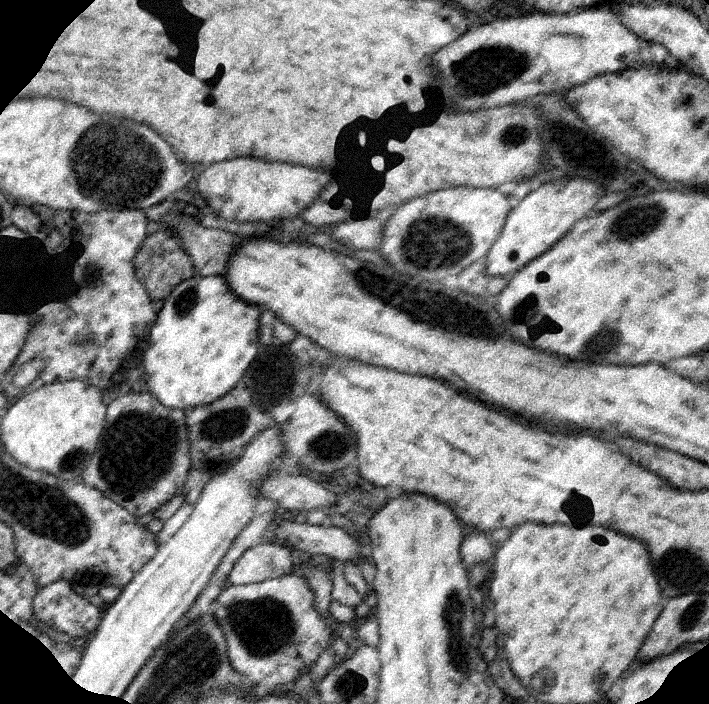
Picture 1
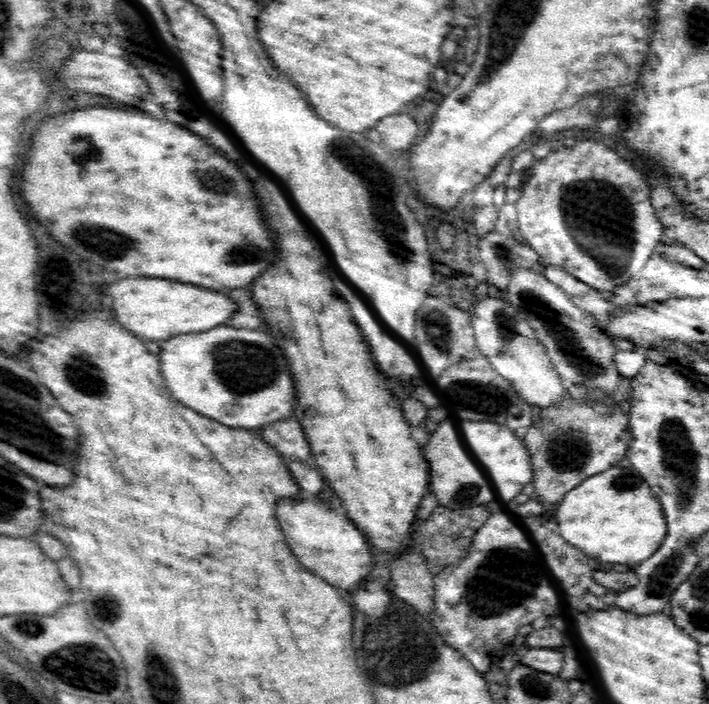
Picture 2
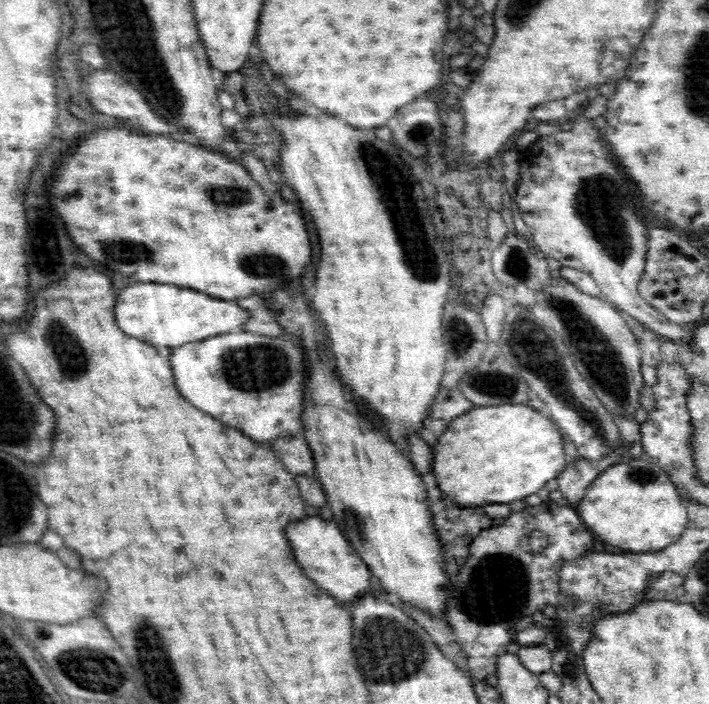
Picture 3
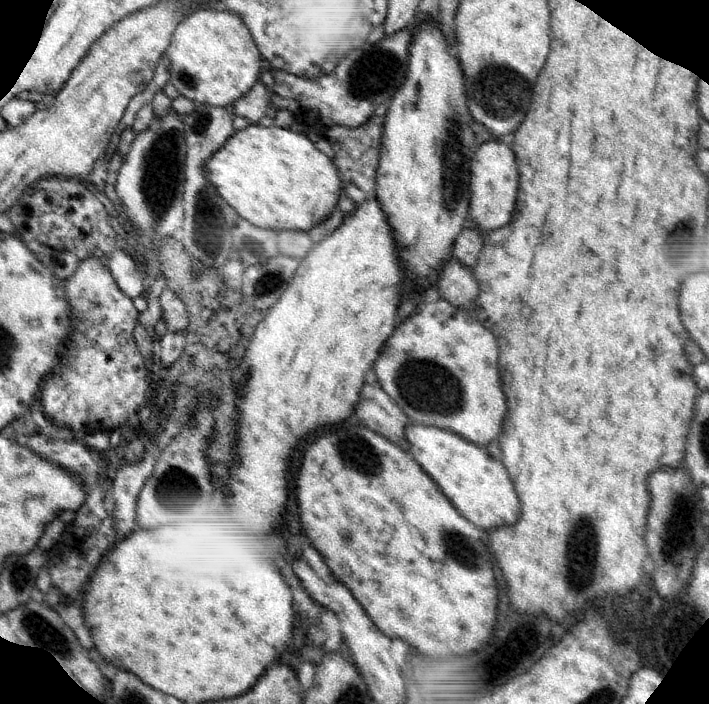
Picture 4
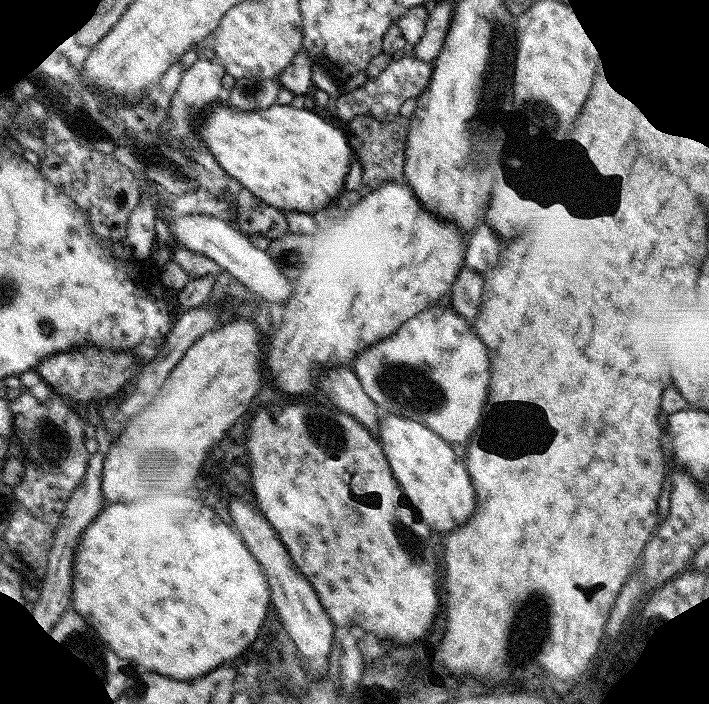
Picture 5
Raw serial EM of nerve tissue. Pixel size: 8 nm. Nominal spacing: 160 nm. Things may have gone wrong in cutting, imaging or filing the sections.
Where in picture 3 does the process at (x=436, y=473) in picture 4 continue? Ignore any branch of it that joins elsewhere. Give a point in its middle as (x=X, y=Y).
(x=161, y=315)

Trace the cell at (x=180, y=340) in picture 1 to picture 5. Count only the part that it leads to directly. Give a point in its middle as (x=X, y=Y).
(x=291, y=158)

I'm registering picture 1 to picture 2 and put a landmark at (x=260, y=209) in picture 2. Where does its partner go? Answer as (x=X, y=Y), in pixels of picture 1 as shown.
(x=526, y=369)

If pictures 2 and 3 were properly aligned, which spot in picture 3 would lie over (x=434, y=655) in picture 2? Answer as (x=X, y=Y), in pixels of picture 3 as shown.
(x=430, y=658)

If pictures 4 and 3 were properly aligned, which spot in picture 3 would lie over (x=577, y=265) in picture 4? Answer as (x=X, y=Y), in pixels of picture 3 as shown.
(x=223, y=552)

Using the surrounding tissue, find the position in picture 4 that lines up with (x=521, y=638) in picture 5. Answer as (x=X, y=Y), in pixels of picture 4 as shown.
(x=563, y=609)

